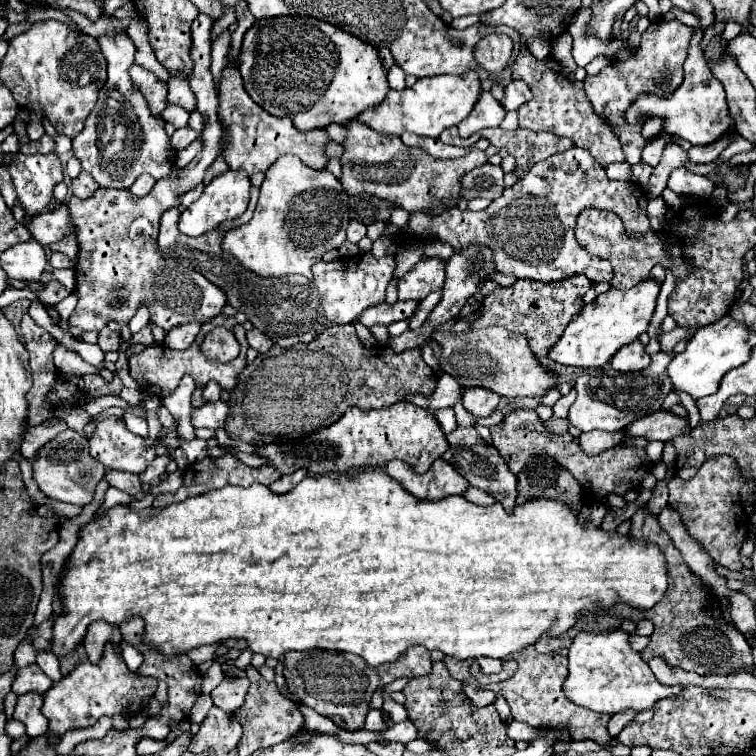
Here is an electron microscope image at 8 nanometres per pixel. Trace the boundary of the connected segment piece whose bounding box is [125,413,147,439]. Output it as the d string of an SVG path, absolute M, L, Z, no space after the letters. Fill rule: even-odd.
M125 413L125 423L127 423L127 427L129 427L133 433L139 433L139 435L145 439L145 435L147 435L147 423L145 423L145 419L137 419L137 417Z

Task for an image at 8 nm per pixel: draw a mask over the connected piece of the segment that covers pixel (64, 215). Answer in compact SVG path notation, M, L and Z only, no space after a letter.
M19 199L15 201L13 205L13 217L15 221L23 223L31 237L35 241L39 241L41 245L49 245L49 243L55 243L59 241L65 233L69 231L77 231L75 227L71 229L71 221L69 221L69 211L65 205L61 205L57 211L47 211L47 213L39 213L39 215L31 215L31 217L25 217L23 213L23 205L19 205Z

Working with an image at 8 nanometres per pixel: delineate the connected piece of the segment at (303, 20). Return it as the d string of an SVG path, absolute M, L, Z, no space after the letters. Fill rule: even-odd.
M301 15L257 19L243 37L239 53L239 71L243 77L245 91L251 95L251 99L275 117L291 117L293 125L299 131L323 129L331 123L345 123L363 113L365 109L379 105L389 91L385 69L379 61L377 49L327 21Z

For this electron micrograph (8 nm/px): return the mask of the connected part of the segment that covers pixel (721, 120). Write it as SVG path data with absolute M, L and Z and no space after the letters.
M695 29L695 37L691 37L691 49L687 49L685 59L685 81L671 97L657 97L657 95L639 95L637 101L627 109L625 117L629 123L637 123L639 115L645 117L663 117L663 129L673 133L691 145L709 145L715 143L719 137L725 137L729 131L735 129L735 121L731 121L727 99L723 93L723 85L711 75L709 65L701 53L701 29Z

